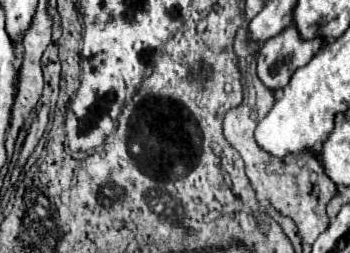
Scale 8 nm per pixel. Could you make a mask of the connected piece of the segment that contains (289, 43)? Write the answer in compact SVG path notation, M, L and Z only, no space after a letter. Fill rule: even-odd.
M288 26L278 36L270 38L260 50L258 50L258 78L264 82L266 88L278 90L284 88L292 74L302 68L322 46L322 40L310 40L304 42L294 26Z

